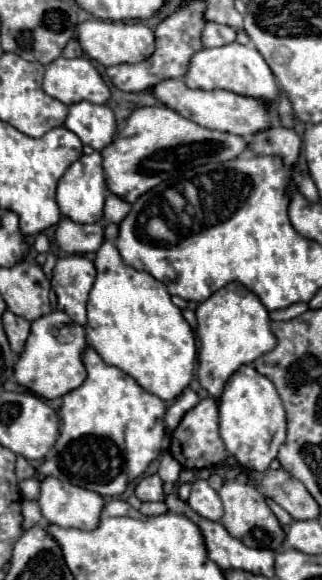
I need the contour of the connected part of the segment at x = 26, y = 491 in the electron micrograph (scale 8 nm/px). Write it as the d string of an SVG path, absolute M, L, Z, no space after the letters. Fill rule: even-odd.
M23 480L19 484L19 490L21 490L23 500L33 500L33 490L39 490L39 482L37 480Z

